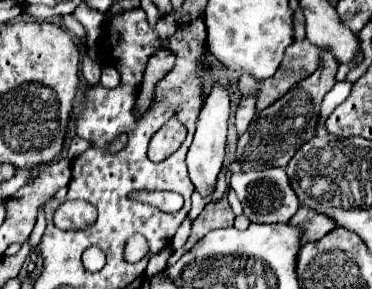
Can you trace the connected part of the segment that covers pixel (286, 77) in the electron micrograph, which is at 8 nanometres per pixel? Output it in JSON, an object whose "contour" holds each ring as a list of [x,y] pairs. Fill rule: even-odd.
{"contour":[[[308,39],[304,41],[294,41],[282,59],[280,69],[276,71],[276,75],[272,79],[266,81],[256,81],[248,75],[242,75],[238,89],[242,95],[246,93],[258,93],[258,103],[256,109],[266,109],[268,105],[272,105],[276,99],[280,99],[292,85],[296,85],[298,81],[302,81],[304,77],[312,75],[318,67],[318,59],[320,59],[322,51],[316,49]]]}

